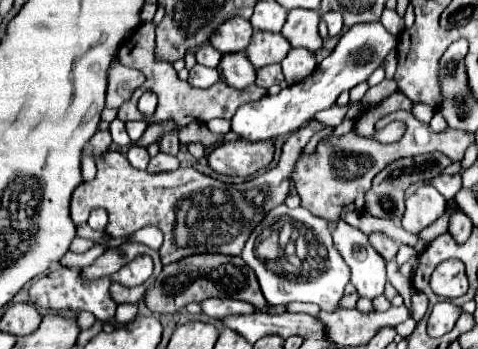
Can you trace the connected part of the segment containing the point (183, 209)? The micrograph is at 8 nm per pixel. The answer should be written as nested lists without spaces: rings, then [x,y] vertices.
[[[310,121],[308,125],[292,133],[282,147],[280,163],[274,169],[268,169],[262,175],[238,185],[226,185],[192,167],[180,167],[170,173],[152,175],[128,165],[126,157],[120,151],[108,151],[106,157],[96,159],[96,177],[88,183],[78,185],[72,193],[72,221],[74,225],[82,225],[88,221],[92,209],[102,207],[110,215],[106,227],[106,233],[110,237],[124,237],[146,225],[156,225],[164,233],[164,243],[160,247],[164,265],[180,261],[182,257],[194,253],[240,255],[252,229],[264,219],[270,209],[284,203],[290,189],[290,173],[294,169],[294,163],[310,137],[322,127],[324,125],[318,121]]]

